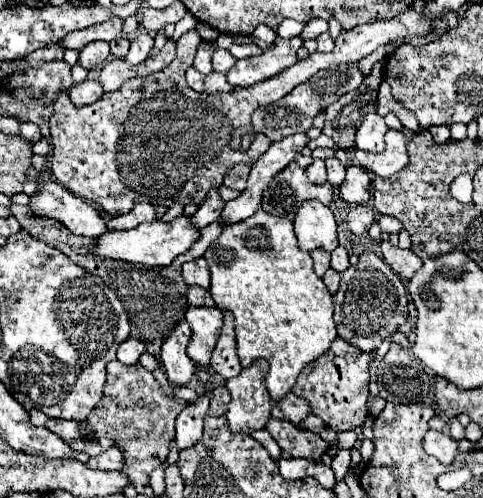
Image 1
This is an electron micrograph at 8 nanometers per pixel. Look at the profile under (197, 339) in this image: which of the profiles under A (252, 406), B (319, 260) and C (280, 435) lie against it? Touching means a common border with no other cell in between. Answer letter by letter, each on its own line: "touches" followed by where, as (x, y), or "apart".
A: apart
B: apart
C: apart

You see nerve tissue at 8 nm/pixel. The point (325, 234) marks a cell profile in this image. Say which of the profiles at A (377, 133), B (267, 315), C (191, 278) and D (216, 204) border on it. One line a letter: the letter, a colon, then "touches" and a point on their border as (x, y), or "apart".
A: apart
B: touches (297, 238)
C: apart
D: apart

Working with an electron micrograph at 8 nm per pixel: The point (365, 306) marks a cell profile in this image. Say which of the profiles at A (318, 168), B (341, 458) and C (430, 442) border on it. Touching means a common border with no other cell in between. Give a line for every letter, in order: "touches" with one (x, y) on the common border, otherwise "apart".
A: apart
B: apart
C: apart

